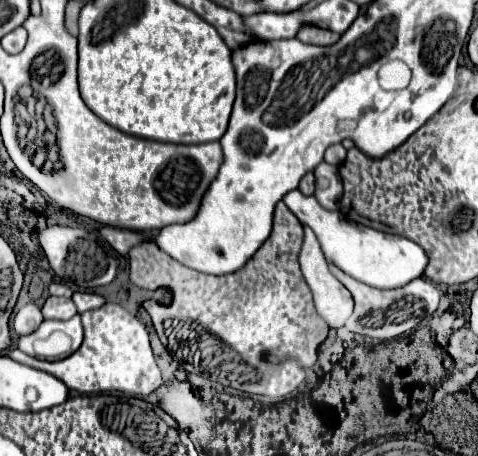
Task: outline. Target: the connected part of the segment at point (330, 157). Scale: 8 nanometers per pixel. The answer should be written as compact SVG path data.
M332 144L325 151L324 161L338 166L344 162L344 156L346 156L346 148L342 144Z

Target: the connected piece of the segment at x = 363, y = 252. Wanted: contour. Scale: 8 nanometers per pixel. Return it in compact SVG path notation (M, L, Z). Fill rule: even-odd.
M300 190L288 192L284 196L284 204L296 214L296 218L302 224L306 224L314 230L326 260L334 262L340 270L344 270L352 278L356 278L368 286L374 286L374 288L390 290L390 288L400 288L424 274L428 256L416 242L408 240L406 236L380 232L380 230L368 228L360 222L352 222L346 216L342 216L340 212L322 208L316 198L304 196Z

